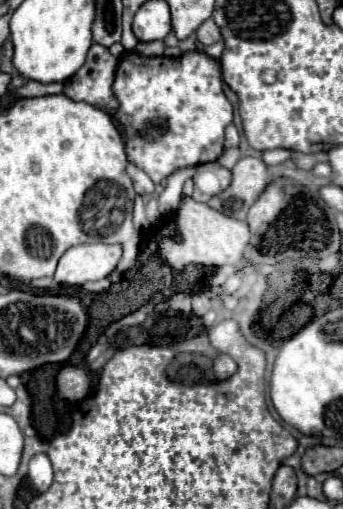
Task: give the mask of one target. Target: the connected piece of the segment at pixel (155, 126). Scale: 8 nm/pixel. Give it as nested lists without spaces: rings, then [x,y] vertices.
[[[127,52],[119,58],[113,92],[121,104],[117,116],[127,128],[125,152],[155,184],[179,168],[213,162],[221,156],[223,130],[233,122],[233,106],[223,94],[219,66],[207,54],[149,58]]]

